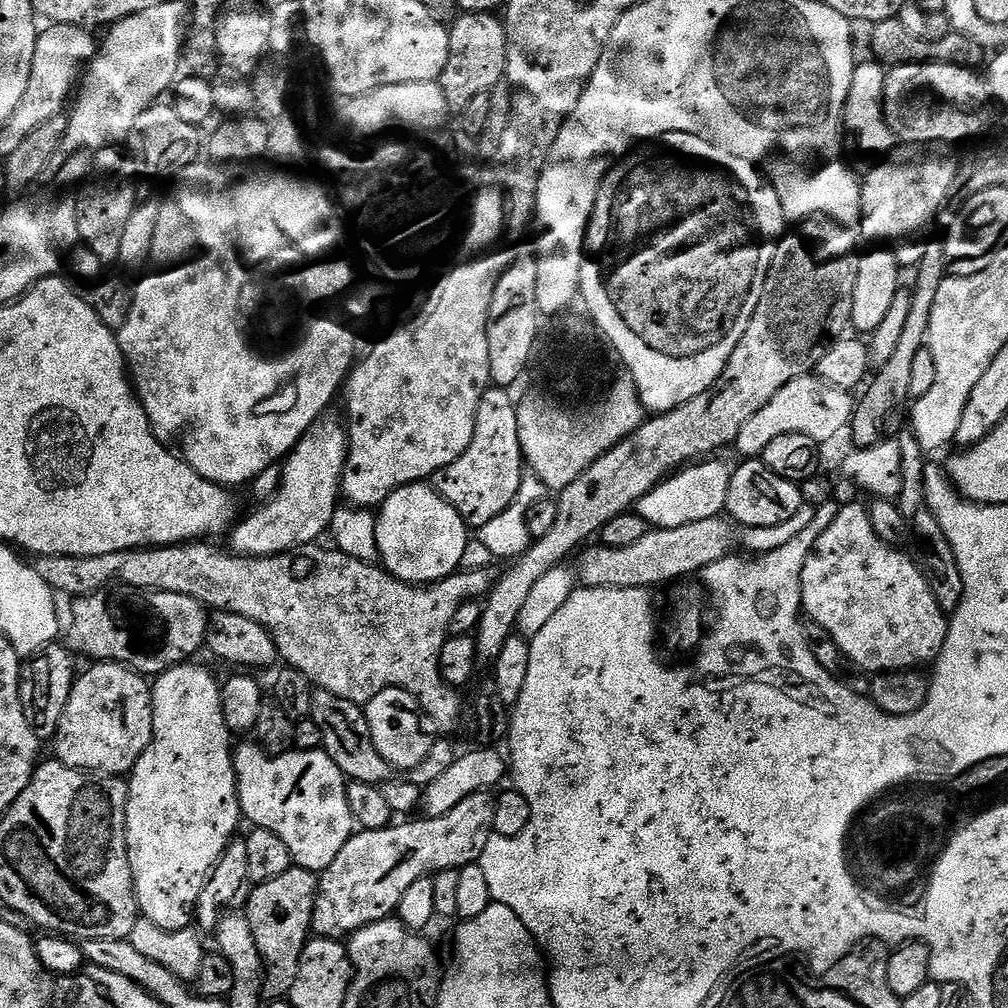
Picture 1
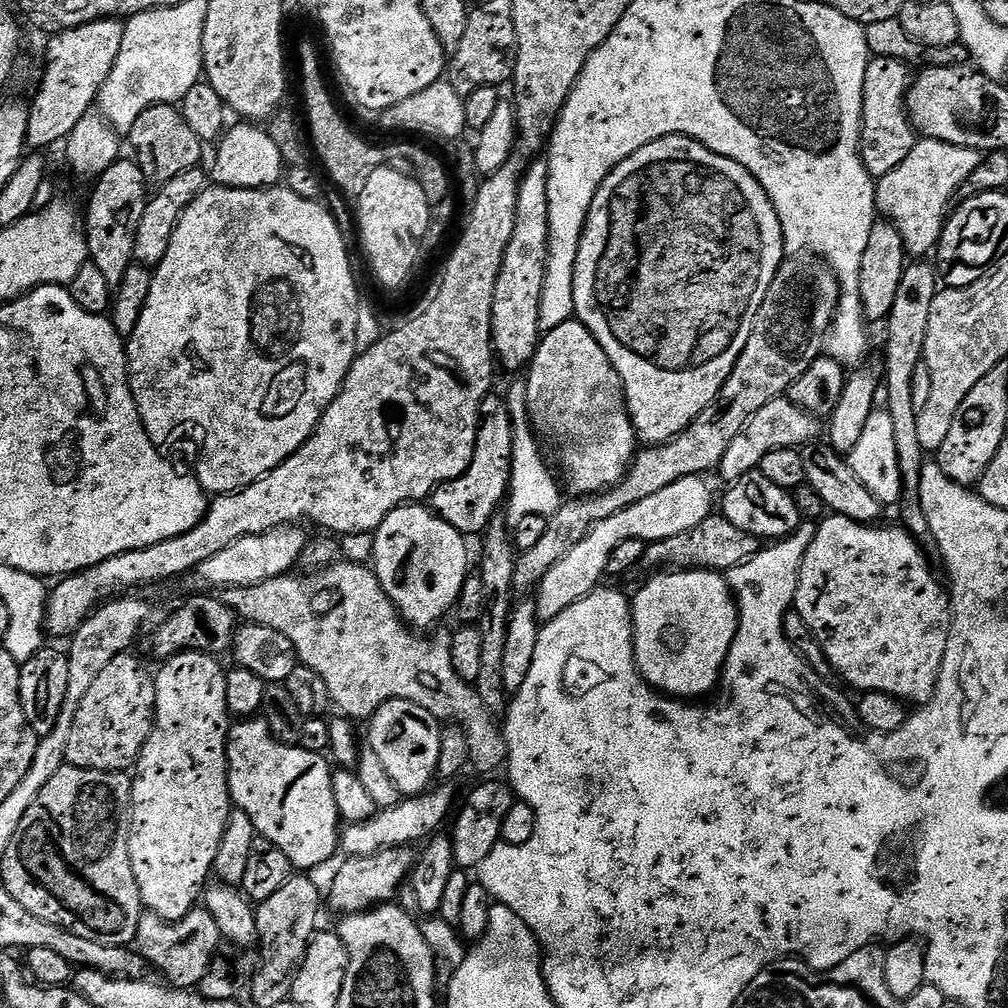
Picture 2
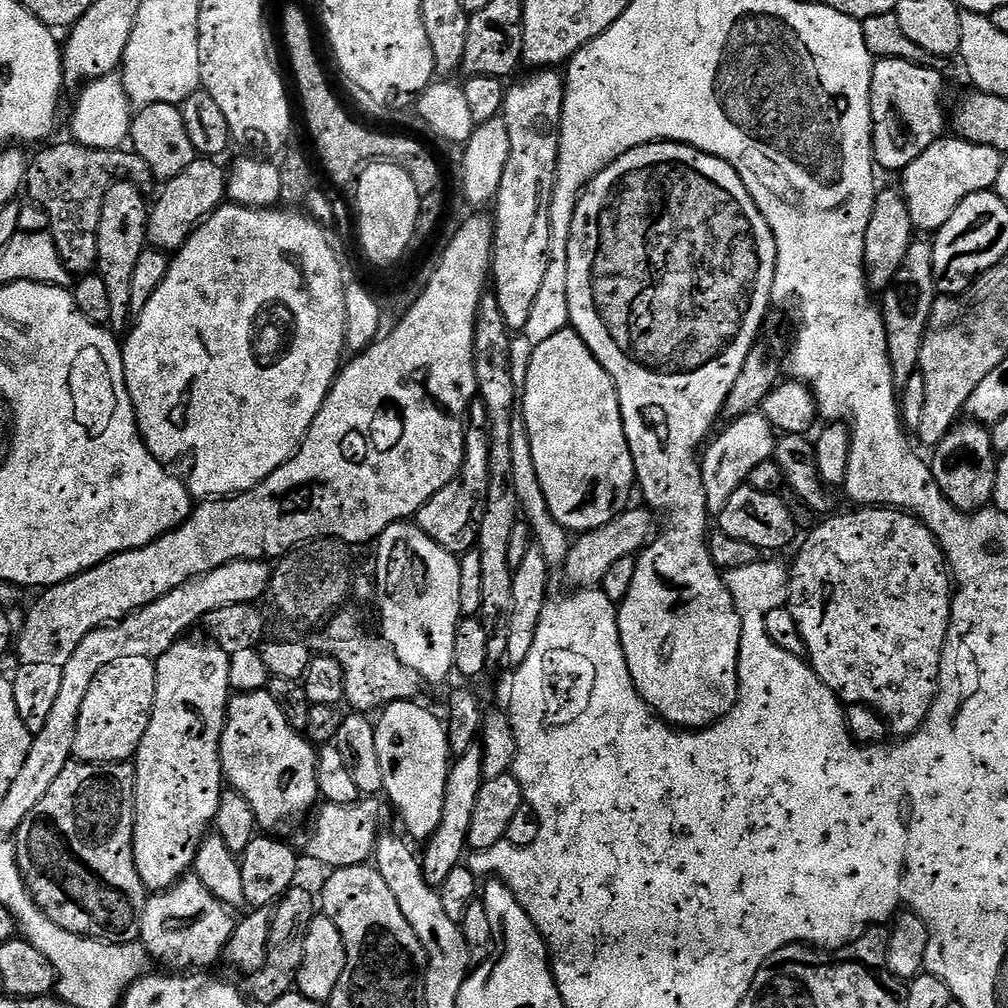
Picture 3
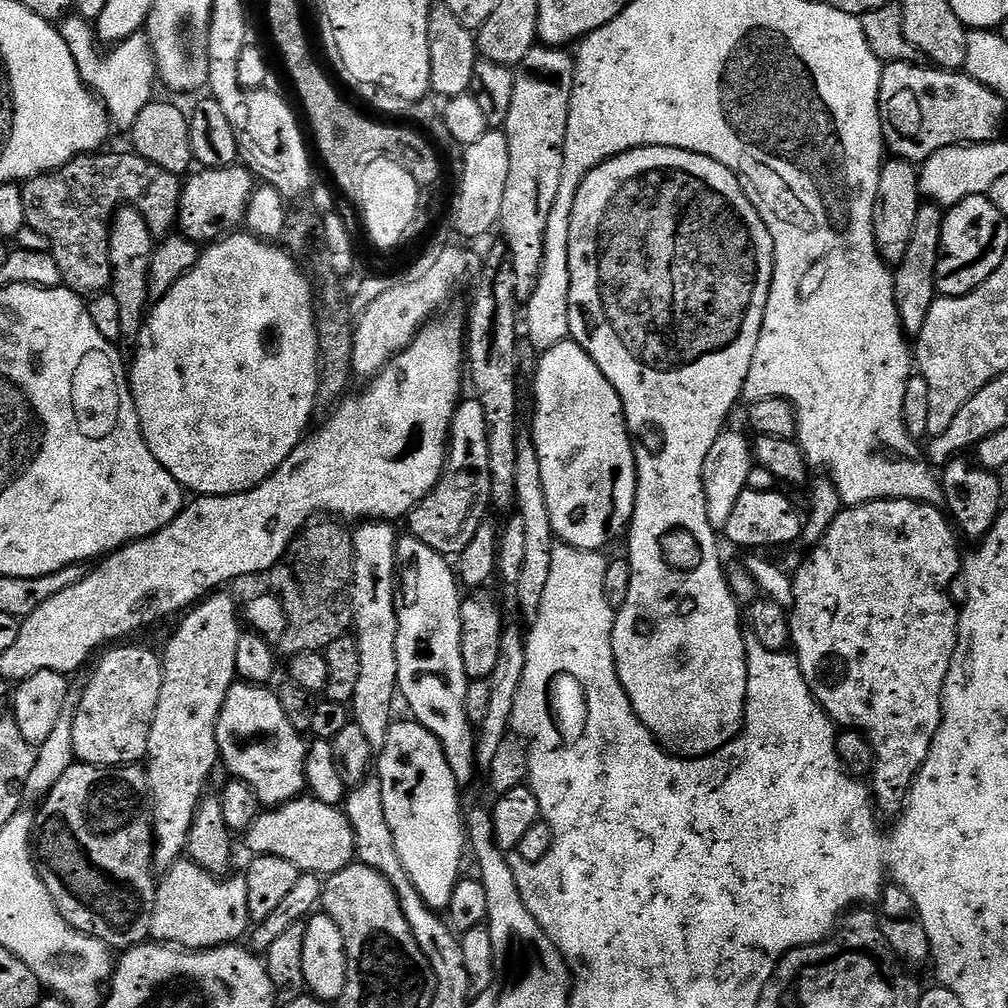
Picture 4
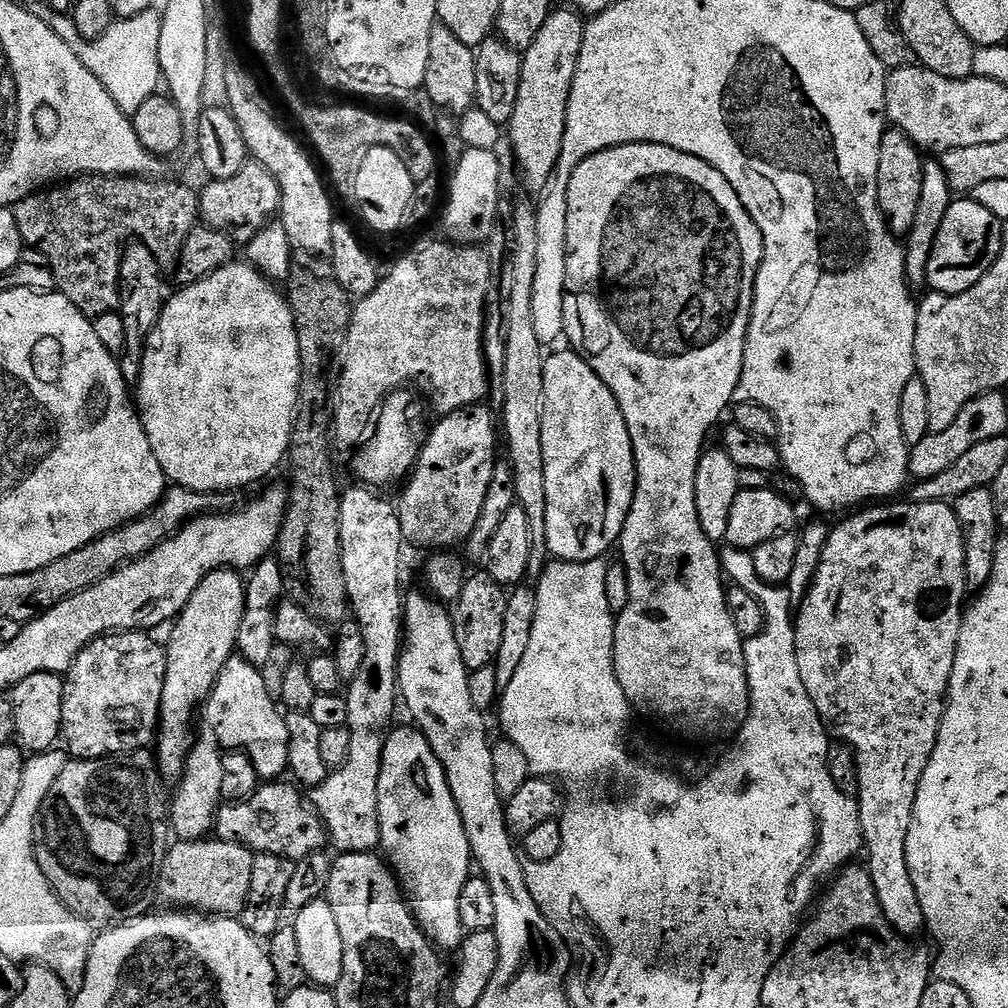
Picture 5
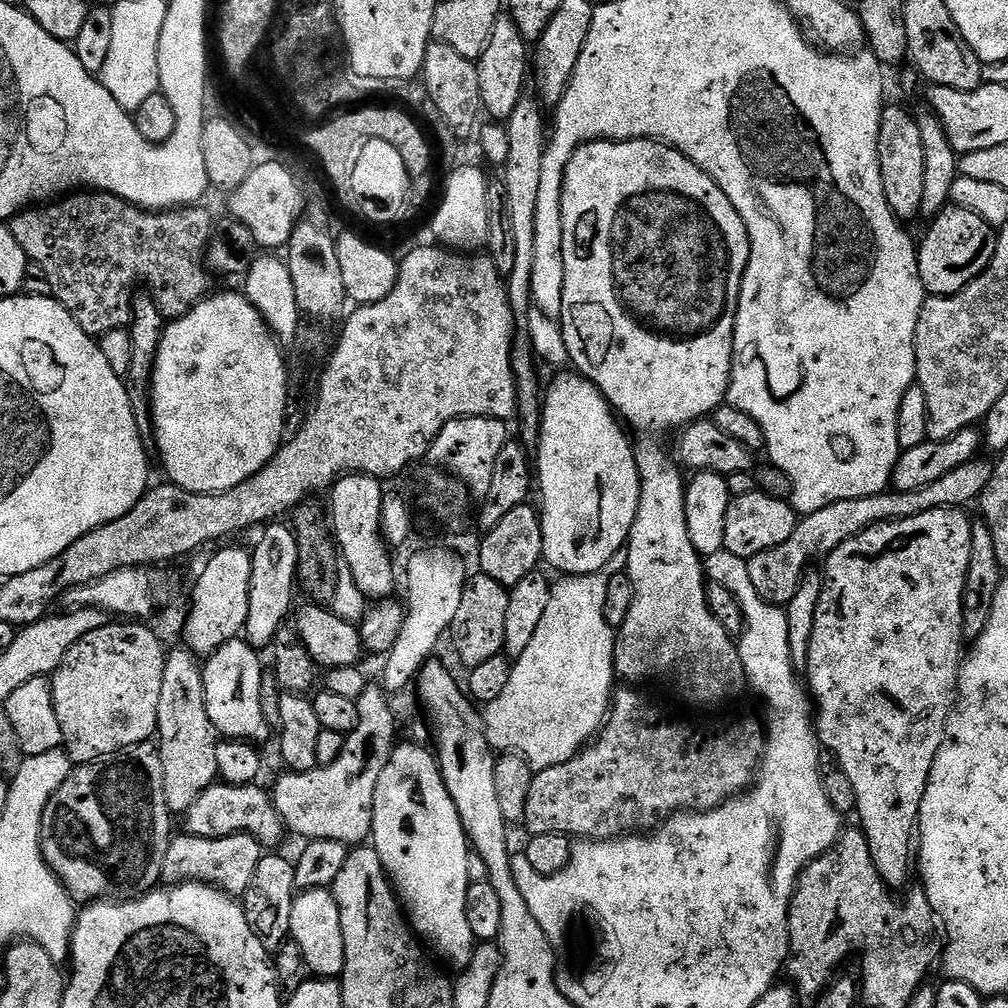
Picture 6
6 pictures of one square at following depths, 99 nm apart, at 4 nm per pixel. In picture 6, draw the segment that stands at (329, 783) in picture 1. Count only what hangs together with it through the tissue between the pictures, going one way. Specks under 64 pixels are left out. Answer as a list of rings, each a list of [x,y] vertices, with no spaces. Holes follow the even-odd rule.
[[[237,638],[203,661],[206,714],[210,714],[212,727],[221,737],[261,742],[268,736],[270,725],[262,714],[262,678],[266,668],[260,665],[260,656],[247,640]]]

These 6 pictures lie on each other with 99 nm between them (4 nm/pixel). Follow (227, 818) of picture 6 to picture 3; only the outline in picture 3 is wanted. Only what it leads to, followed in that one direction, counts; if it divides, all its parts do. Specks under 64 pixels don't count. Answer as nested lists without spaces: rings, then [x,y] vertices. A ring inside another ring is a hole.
[[[376,798],[361,799],[358,804],[347,804],[338,806],[327,802],[319,805],[320,813],[316,816],[316,829],[312,832],[312,837],[308,840],[308,852],[320,864],[325,864],[325,869],[335,870],[338,868],[349,868],[359,864],[367,864],[373,859],[376,851],[376,842],[378,831],[376,832],[376,823],[380,820],[380,804]]]

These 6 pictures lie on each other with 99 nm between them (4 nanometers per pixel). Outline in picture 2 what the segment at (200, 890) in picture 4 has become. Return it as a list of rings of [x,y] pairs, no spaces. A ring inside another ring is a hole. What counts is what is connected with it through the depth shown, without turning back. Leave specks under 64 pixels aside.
[[[197,906],[187,912],[180,920],[163,920],[152,912],[145,911],[138,922],[135,943],[140,955],[147,960],[147,963],[157,968],[165,976],[167,983],[173,988],[199,989],[206,978],[206,970],[210,970],[210,962],[216,957],[217,948],[221,947],[222,937],[218,930],[218,922],[203,906]]]

